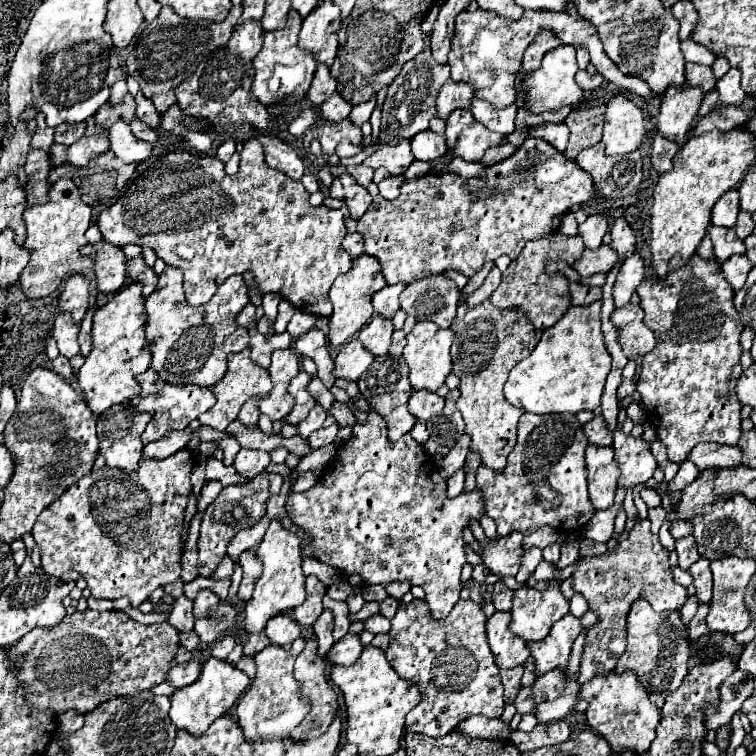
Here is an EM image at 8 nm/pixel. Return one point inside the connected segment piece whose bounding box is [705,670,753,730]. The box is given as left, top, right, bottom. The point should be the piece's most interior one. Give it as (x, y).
(737, 688)

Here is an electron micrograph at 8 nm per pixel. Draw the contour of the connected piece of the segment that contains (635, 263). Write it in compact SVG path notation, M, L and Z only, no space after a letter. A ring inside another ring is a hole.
M633 252L621 266L619 270L619 276L617 276L617 282L615 282L615 290L613 290L613 296L615 296L615 308L623 308L625 304L629 304L631 300L631 294L635 292L635 288L639 286L639 282L643 280L643 258Z

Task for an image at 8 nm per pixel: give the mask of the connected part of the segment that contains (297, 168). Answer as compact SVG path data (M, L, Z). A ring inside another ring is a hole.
M259 132L255 136L263 144L265 158L267 158L267 164L271 168L281 170L281 172L285 172L287 176L291 176L295 180L301 180L301 176L303 176L303 162L301 162L301 158L297 156L297 152L293 148L289 148L285 142L275 138L273 134L261 134Z

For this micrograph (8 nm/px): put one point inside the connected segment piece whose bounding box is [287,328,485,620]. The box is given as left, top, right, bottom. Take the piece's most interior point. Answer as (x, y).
(375, 510)

